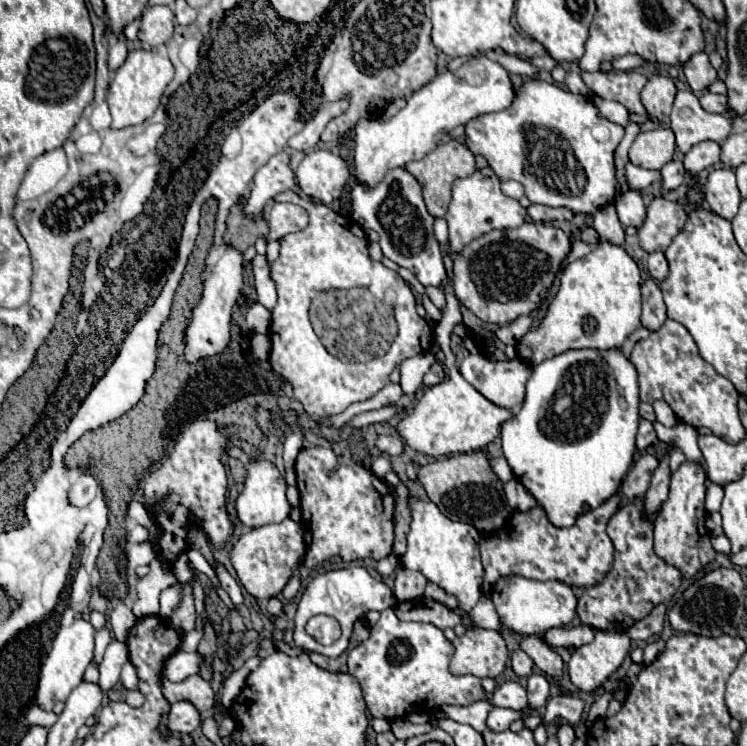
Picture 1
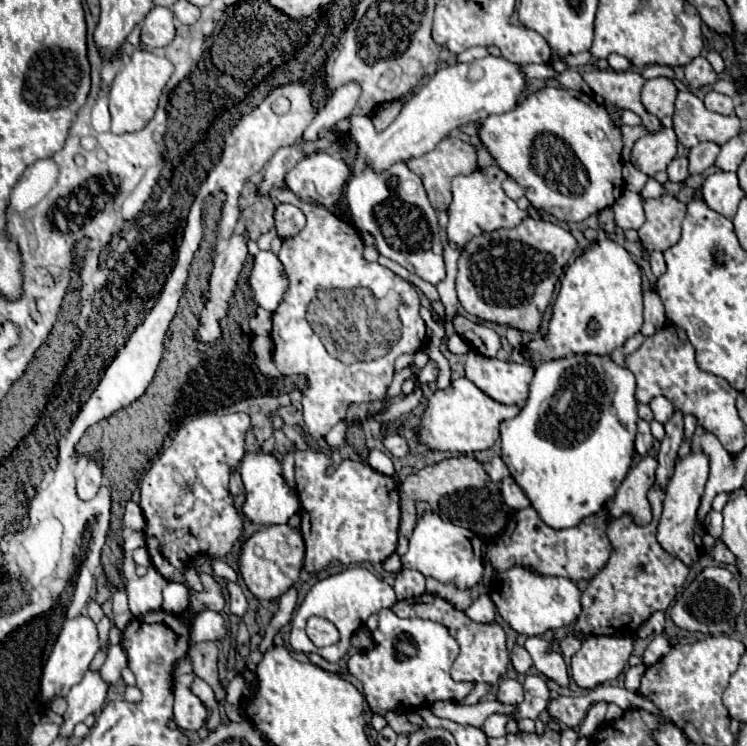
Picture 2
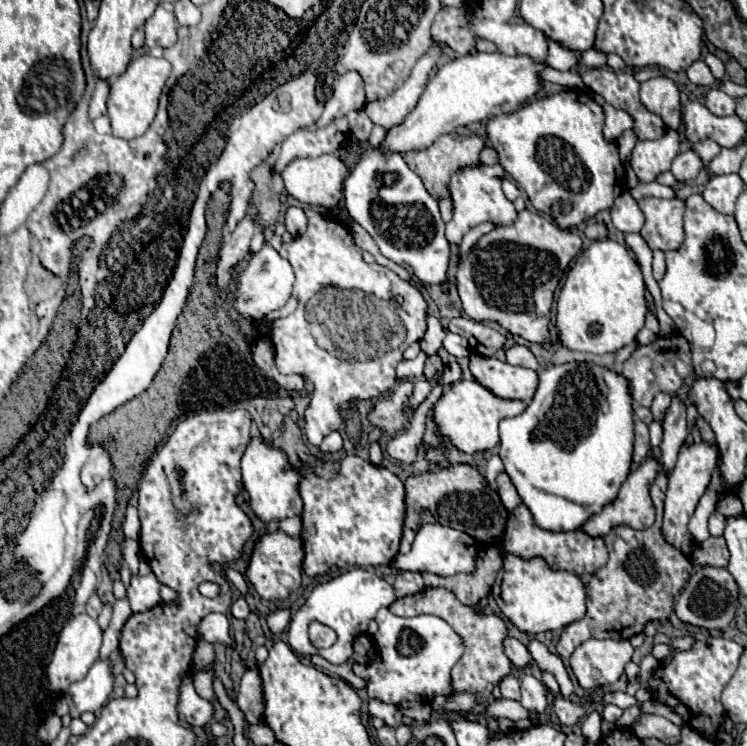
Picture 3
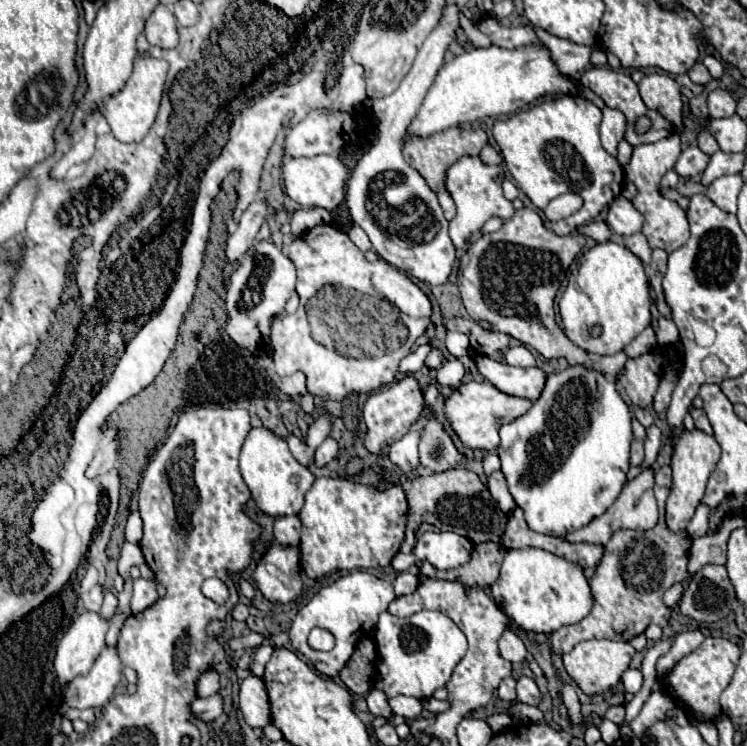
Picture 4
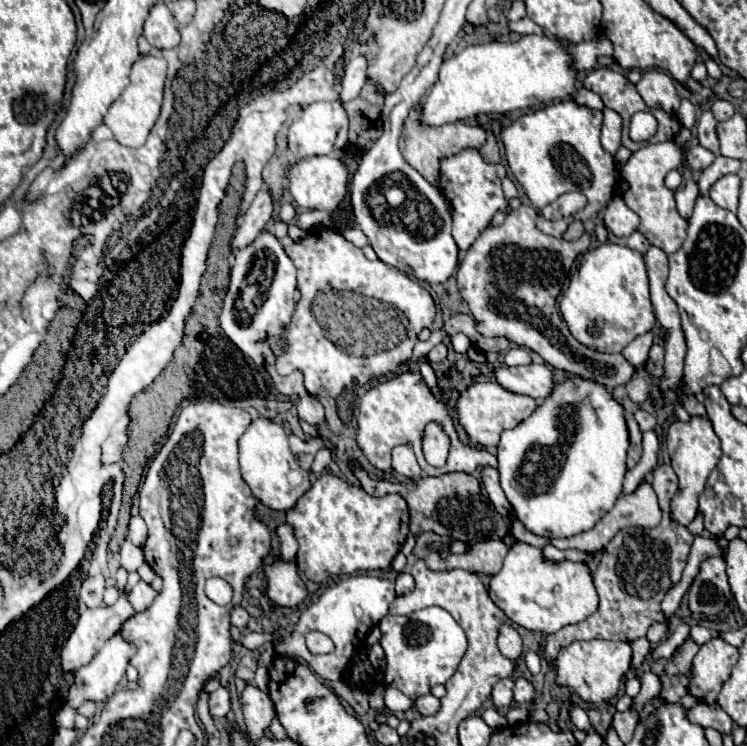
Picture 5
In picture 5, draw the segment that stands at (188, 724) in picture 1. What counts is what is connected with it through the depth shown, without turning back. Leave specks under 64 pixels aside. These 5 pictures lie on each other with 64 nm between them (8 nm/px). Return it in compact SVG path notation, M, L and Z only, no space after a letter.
M220 686L216 692L212 692L210 700L208 700L208 708L210 708L210 714L214 718L226 716L226 712L230 710L230 694L228 694L228 690Z

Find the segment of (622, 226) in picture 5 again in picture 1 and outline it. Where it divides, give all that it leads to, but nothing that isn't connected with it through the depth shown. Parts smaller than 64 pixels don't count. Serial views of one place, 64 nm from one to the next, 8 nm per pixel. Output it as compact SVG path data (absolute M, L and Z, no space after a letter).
M628 190L626 194L622 194L616 200L616 210L618 210L618 218L624 226L642 226L644 218L646 218L646 206L644 200L640 196L640 192Z

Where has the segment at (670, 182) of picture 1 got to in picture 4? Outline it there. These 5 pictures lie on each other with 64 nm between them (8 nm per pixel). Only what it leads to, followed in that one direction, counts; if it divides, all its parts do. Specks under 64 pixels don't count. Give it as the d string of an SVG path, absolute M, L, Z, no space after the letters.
M690 146L690 148L686 148L686 150L680 154L680 158L676 160L674 172L676 172L678 176L682 176L682 178L684 178L684 176L698 176L698 174L704 172L708 160L710 160L710 158L708 158L700 148Z

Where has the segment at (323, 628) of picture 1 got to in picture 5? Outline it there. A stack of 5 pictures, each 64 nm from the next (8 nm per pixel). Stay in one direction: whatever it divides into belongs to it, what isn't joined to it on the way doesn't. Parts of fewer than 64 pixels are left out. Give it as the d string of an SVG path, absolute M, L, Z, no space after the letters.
M310 632L306 636L306 644L312 654L326 654L326 652L332 652L334 648L334 642L322 632Z

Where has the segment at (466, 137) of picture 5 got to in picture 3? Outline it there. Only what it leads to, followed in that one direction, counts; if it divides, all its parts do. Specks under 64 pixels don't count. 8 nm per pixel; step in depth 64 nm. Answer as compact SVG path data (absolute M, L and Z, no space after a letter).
M446 134L446 136L440 136L440 140L436 140L436 144L432 144L432 148L426 148L424 152L408 152L404 156L406 164L422 178L426 190L432 194L432 198L440 200L440 198L448 198L450 192L448 192L448 182L450 182L450 176L460 172L462 168L470 168L470 166L476 166L480 164L478 162L478 154L480 150L484 148L484 138L480 136L458 136L458 134Z

